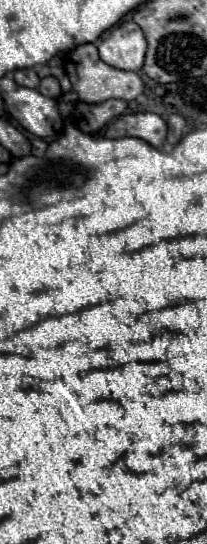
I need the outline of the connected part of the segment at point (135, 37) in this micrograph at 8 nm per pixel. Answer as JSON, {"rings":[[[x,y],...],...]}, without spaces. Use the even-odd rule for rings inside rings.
{"rings":[[[124,21],[110,29],[98,43],[104,63],[124,71],[140,71],[146,55],[146,39],[134,21]]]}

